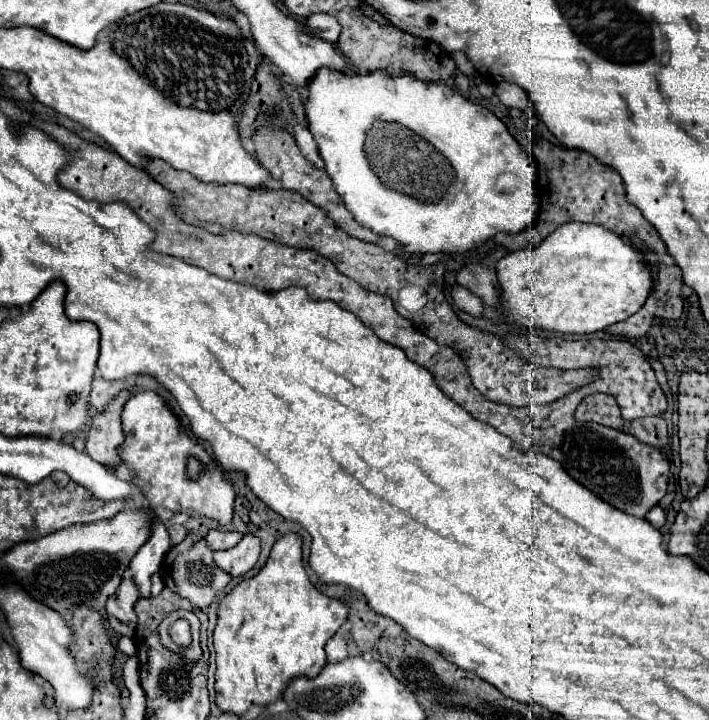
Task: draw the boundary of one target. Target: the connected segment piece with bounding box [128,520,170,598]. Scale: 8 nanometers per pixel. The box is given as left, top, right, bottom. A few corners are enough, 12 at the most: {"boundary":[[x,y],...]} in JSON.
{"boundary":[[154,522],[150,540],[130,562],[140,598],[150,598],[150,578],[170,550],[164,524]]}

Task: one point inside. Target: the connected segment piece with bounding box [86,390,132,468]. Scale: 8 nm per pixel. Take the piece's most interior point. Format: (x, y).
(105, 435)

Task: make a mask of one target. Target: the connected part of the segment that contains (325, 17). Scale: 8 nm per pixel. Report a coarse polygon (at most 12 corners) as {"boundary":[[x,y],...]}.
{"boundary":[[312,14],[306,32],[336,44],[340,24],[330,14]]}

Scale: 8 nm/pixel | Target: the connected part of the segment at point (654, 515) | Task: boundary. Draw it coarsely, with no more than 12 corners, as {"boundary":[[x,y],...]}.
{"boundary":[[656,505],[646,519],[660,529],[666,522],[666,512]]}

